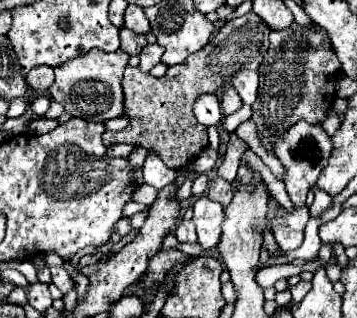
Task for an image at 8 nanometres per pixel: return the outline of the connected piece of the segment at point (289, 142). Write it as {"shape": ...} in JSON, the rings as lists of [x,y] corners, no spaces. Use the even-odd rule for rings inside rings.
{"shape":[[[294,123],[284,137],[276,139],[272,143],[272,151],[274,155],[282,161],[286,173],[284,173],[284,185],[286,185],[286,191],[288,191],[288,197],[294,205],[304,205],[306,203],[306,193],[314,187],[316,183],[316,175],[318,175],[318,167],[322,171],[322,167],[326,167],[328,163],[328,157],[332,153],[332,139],[330,135],[322,129],[322,127],[316,127],[312,123]]]}

